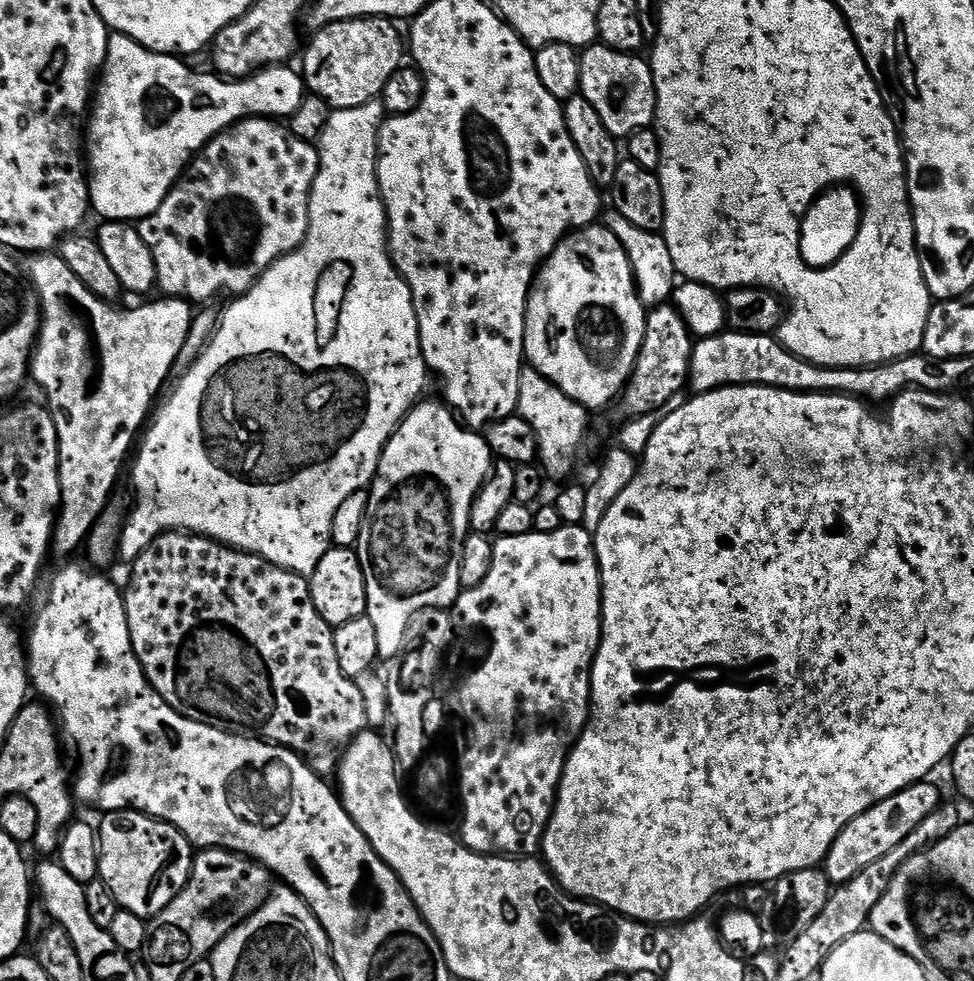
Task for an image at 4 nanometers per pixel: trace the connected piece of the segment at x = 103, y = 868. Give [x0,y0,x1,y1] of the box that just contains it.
[98,808,194,918]

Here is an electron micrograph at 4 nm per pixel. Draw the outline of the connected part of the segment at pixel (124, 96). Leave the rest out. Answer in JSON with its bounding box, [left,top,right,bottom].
[86,32,306,222]

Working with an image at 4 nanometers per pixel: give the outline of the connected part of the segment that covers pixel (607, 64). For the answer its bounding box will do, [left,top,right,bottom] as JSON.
[580,42,656,138]

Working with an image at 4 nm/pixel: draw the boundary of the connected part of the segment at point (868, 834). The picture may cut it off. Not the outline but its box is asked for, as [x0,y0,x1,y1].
[822,782,941,886]

